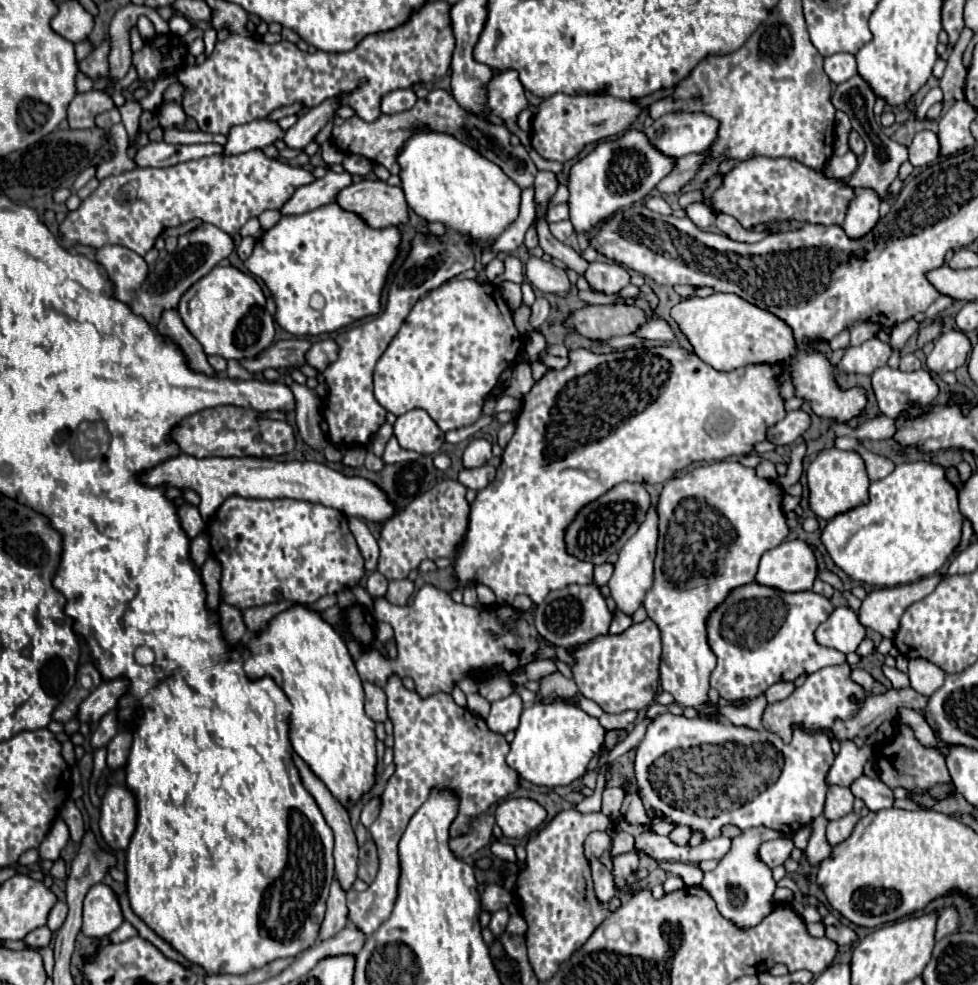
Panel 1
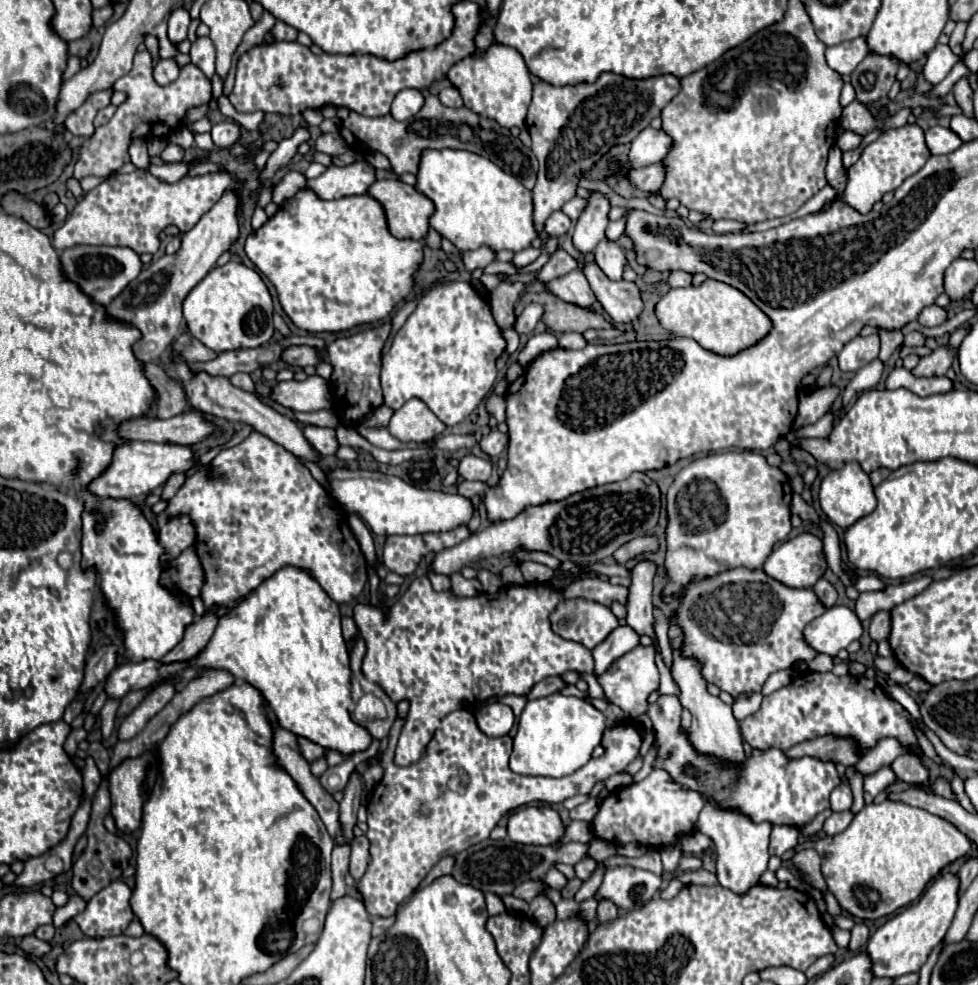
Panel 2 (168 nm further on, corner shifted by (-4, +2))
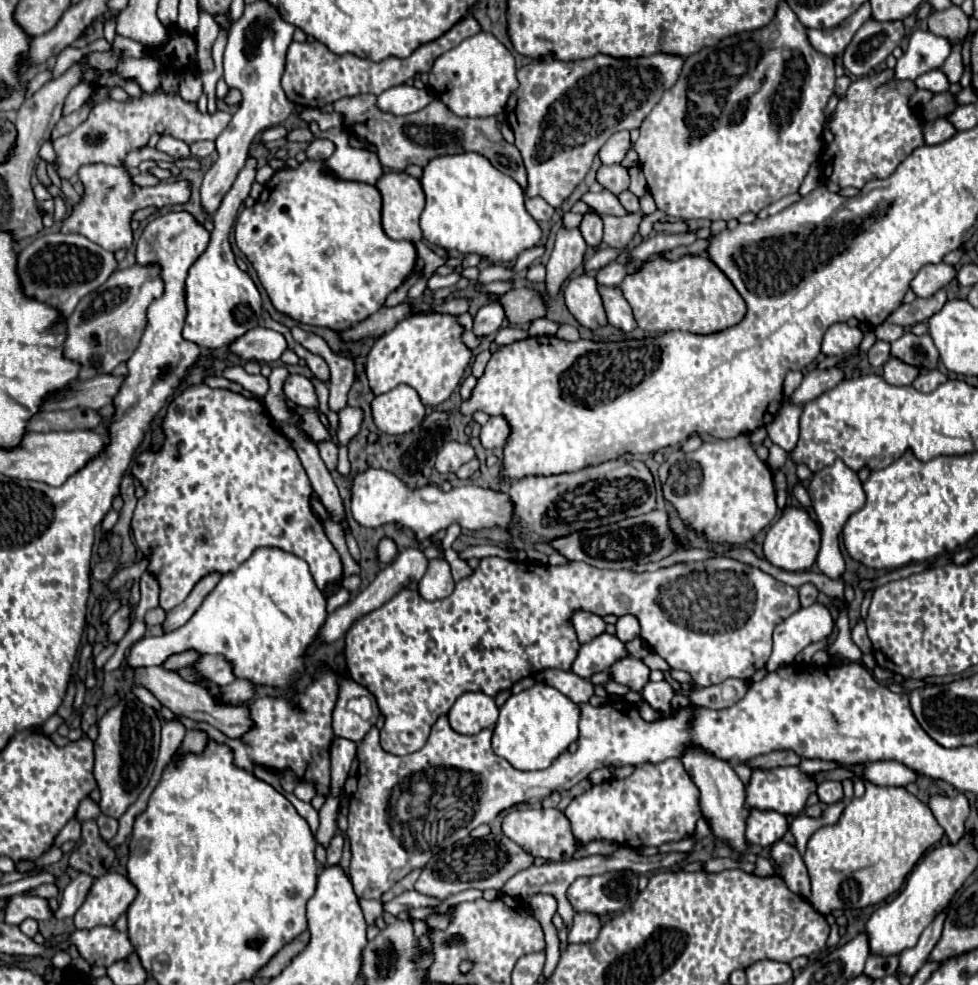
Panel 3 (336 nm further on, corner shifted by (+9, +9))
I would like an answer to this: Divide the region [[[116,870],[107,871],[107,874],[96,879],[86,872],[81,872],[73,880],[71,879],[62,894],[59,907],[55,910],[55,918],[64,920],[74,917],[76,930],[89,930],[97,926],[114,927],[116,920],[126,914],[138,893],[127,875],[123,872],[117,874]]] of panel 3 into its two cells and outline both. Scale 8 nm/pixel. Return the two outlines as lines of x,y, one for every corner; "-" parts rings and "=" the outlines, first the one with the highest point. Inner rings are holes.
116,870
95,879
82,906
74,914
76,930
114,927
116,920
126,914
138,890
125,873
117,874
=
81,872
73,880
71,879
62,894
63,898
61,898
59,907
55,910
55,918
64,920
74,917
75,912
82,906
94,882
95,878
86,872

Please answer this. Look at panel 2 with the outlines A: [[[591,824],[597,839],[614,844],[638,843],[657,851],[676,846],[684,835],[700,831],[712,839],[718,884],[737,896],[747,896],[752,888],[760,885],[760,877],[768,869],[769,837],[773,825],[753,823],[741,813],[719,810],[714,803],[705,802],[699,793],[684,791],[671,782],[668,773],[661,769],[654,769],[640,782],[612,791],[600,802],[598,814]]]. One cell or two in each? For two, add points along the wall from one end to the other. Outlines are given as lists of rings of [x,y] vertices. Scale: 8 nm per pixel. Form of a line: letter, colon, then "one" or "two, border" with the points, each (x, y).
A: two, border (705, 802), (695, 822), (696, 829)

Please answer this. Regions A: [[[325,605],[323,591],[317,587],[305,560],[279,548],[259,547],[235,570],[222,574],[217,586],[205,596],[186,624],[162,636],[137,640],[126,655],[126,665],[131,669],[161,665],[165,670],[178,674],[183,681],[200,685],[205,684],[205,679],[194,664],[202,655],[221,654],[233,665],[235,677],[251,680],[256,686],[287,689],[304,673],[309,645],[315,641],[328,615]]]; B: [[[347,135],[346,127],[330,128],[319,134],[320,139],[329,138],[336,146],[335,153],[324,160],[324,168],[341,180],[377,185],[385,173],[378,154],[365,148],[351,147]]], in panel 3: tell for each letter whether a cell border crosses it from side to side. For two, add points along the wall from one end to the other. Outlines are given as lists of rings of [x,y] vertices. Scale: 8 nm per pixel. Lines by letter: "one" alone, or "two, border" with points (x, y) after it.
A: two, border (201, 655), (195, 649), (185, 649), (171, 653), (162, 664)
B: one

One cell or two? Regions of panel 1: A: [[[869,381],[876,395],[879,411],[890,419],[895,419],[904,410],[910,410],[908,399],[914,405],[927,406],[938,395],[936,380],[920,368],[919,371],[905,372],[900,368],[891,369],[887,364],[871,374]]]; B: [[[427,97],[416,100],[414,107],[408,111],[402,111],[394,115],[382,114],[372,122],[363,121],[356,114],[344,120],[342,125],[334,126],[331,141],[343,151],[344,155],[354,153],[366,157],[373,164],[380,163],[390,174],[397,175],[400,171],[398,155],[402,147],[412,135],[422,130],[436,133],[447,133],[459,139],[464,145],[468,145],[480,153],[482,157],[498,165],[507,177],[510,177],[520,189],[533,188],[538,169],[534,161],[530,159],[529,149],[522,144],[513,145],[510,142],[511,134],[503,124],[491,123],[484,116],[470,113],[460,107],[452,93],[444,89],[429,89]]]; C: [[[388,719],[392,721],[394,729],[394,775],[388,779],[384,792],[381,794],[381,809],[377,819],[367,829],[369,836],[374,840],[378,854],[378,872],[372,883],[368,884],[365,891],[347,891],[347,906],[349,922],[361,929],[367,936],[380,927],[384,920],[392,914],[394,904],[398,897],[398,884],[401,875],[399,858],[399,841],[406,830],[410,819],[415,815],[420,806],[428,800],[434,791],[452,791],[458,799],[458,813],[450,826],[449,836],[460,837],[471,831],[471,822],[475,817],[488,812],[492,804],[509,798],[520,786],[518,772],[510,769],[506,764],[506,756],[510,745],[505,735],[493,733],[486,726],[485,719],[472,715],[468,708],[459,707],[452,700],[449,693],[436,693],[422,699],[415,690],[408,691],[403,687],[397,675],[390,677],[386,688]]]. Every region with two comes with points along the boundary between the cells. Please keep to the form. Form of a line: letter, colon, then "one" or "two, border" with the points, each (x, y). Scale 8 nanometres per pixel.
A: one
B: one
C: one

